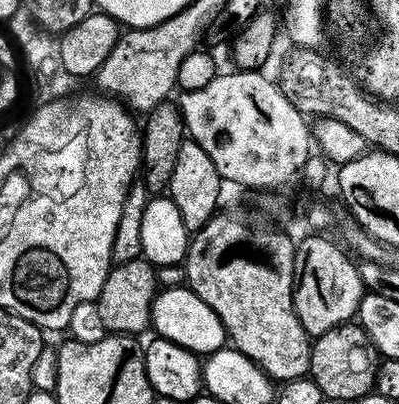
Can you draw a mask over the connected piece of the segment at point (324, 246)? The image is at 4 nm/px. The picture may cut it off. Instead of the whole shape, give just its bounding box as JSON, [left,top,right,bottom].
[293,237,367,339]

